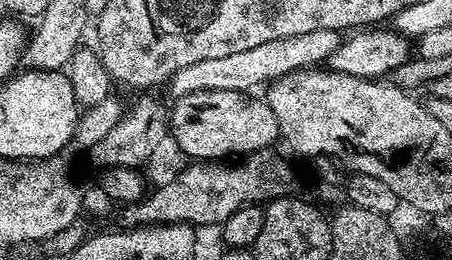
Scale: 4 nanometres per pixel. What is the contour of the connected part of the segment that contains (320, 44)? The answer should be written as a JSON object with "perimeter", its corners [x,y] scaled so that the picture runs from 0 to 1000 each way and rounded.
{"perimeter":[[[704,112],[650,142],[613,146],[566,173],[560,188],[513,204],[511,215],[473,219],[438,235],[409,265],[398,265],[372,312],[378,377],[403,377],[442,350],[553,350],[560,327],[597,319],[619,292],[648,273],[681,265],[715,246],[757,162],[754,123]]]}

